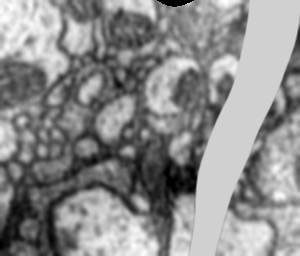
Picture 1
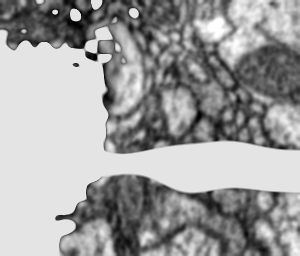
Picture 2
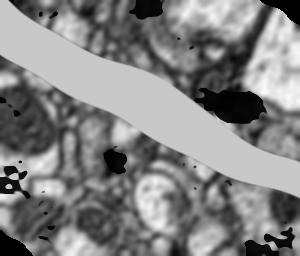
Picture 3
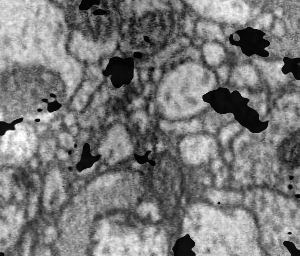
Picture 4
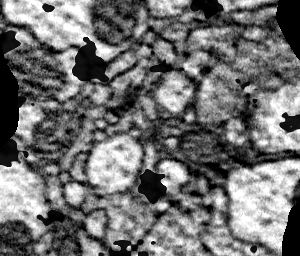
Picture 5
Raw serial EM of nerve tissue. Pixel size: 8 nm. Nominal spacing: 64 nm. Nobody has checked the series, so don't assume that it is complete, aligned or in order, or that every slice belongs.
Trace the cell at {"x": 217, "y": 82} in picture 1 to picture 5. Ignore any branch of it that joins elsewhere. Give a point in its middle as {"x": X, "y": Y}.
{"x": 95, "y": 223}

